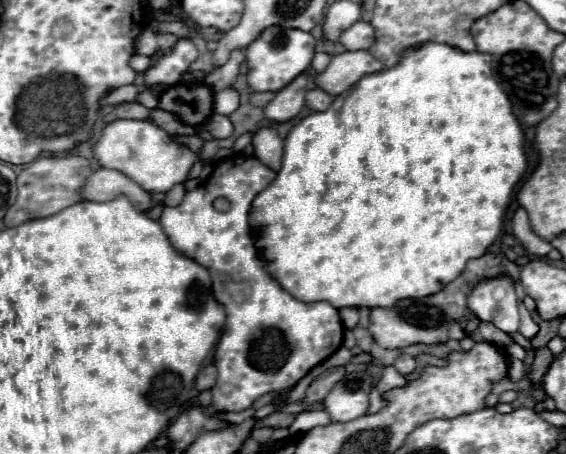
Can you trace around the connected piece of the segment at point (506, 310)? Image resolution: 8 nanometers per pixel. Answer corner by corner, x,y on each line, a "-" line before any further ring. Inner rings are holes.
508,275
480,281
468,297
468,309
480,321
488,321
504,333
520,331
518,297

